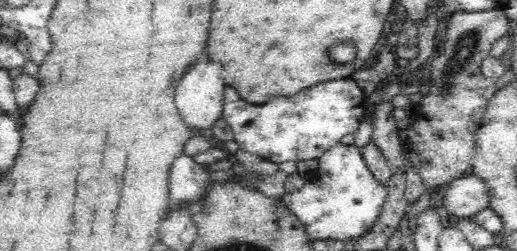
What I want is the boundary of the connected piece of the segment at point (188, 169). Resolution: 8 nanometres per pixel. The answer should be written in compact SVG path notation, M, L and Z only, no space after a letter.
M180 155L169 169L169 211L196 203L206 203L214 185L210 164L196 162L190 155Z

